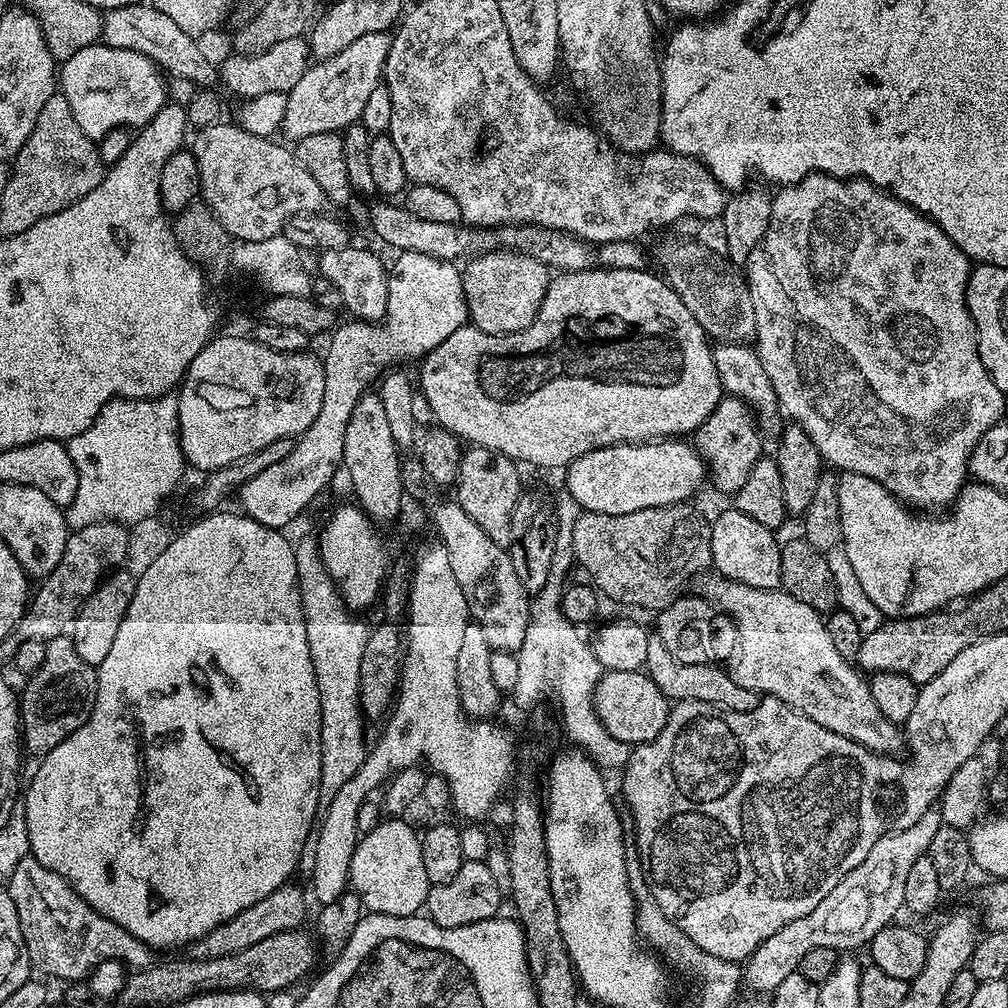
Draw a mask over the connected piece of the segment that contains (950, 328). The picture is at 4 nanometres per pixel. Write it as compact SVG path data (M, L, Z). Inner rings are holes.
M812 172L796 184L781 187L773 195L770 222L768 223L766 234L760 240L760 247L755 248L748 256L746 279L749 288L752 289L752 301L754 302L754 314L756 315L754 347L758 358L762 362L762 370L766 370L766 378L770 378L770 382L774 386L774 394L776 395L779 411L783 415L785 412L788 415L787 419L791 423L802 426L802 430L806 430L806 434L810 434L810 439L814 441L814 446L818 446L821 456L824 457L825 461L833 469L839 470L841 473L853 472L854 474L862 474L866 478L874 478L874 482L886 486L886 490L890 490L890 494L894 494L899 500L903 500L905 504L916 510L944 510L949 506L955 505L956 497L965 488L966 481L970 476L968 456L974 450L976 443L982 438L982 434L986 430L990 430L990 426L1001 423L1005 419L1004 400L1006 400L1006 393L998 390L994 378L990 378L990 374L982 362L980 351L976 345L976 323L973 322L972 312L968 308L968 275L972 273L972 270L973 265L970 263L970 257L941 230L940 225L931 216L923 216L918 209L912 208L904 200L900 200L897 196L892 196L882 188L876 188L866 179L828 176L824 172Z

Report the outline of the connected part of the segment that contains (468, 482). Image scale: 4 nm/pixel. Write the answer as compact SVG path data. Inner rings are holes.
M472 446L461 455L460 469L456 475L454 499L460 503L462 510L466 510L466 514L470 514L474 526L479 526L503 548L508 548L512 543L510 529L514 523L514 506L518 506L522 491L519 470L517 461L506 454Z

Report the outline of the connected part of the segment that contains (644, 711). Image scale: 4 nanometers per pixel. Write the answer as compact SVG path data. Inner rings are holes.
M644 670L605 671L593 692L593 706L602 726L614 739L631 746L658 738L662 726L666 726L670 711L670 701L662 694L662 690L658 690L658 686L654 686Z

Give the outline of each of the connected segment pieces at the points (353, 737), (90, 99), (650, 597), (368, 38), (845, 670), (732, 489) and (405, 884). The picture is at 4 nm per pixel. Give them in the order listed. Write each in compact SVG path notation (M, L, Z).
M315 539L304 540L298 544L298 567L300 569L300 598L304 601L304 621L308 627L308 641L310 642L310 650L312 651L312 661L316 667L316 677L318 678L318 686L320 687L320 709L324 711L324 721L322 722L322 778L320 779L320 802L321 805L328 805L334 802L334 796L342 790L342 786L346 782L350 782L350 778L354 778L354 774L358 774L358 770L362 766L366 755L366 743L364 744L364 727L366 721L364 711L360 708L360 675L362 674L362 650L366 650L366 638L368 637L369 625L364 625L359 620L359 615L353 614L348 605L344 603L343 597L340 595L340 589L336 583L330 578L330 574L326 570L326 566L320 557L320 545Z
M103 42L83 46L82 50L78 50L59 65L58 88L66 98L66 102L70 102L70 111L78 121L78 126L82 126L82 134L97 142L116 129L143 128L156 117L158 110L162 110L166 103L166 80L153 60L146 58L146 54L138 54L134 50L122 50Z
M691 503L670 504L666 508L647 508L646 510L634 510L634 514L598 514L597 512L581 511L578 522L574 522L572 537L574 538L574 554L576 564L584 567L584 572L589 576L592 588L596 592L608 595L616 604L629 604L632 608L645 608L649 614L660 612L666 606L670 606L685 591L684 588L693 578L707 573L712 568L712 525L706 519L703 520L698 513L692 509Z
M388 32L365 34L340 53L313 63L298 78L298 86L287 92L283 134L292 142L310 138L310 134L340 132L361 119L369 95L382 84L386 54L392 45Z
M719 574L701 575L695 584L695 595L703 596L711 604L715 604L723 615L736 623L738 651L731 661L733 664L732 668L730 667L730 675L734 682L738 682L738 686L789 704L801 716L818 722L818 726L826 726L826 730L834 734L842 734L842 738L850 738L864 748L870 749L871 752L896 754L899 748L905 747L905 733L880 713L874 702L871 683L853 667L849 660L838 654L830 630L827 629L825 617L821 613L806 606L806 602L798 602L798 598L794 598L786 591L758 590L742 582L728 580Z
M728 394L718 402L718 406L714 406L710 418L706 418L706 422L696 429L694 447L704 459L710 484L712 480L718 491L734 494L746 482L746 478L750 478L754 462L762 458L759 427L758 417L747 402Z
M384 818L384 821L381 824L376 824L364 837L357 839L355 841L354 847L352 849L352 861L350 862L350 874L348 875L348 882L351 888L351 891L358 894L361 905L369 913L375 914L377 916L414 916L417 915L427 905L428 902L428 890L429 882L426 878L426 865L422 862L422 846L420 845L420 836L418 832L415 832L410 825L407 824L407 819L404 818Z

